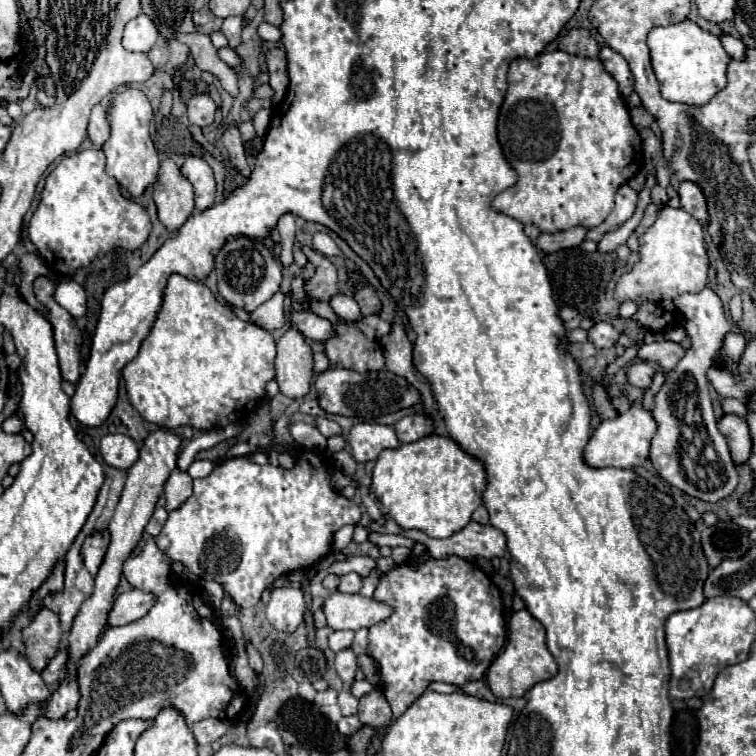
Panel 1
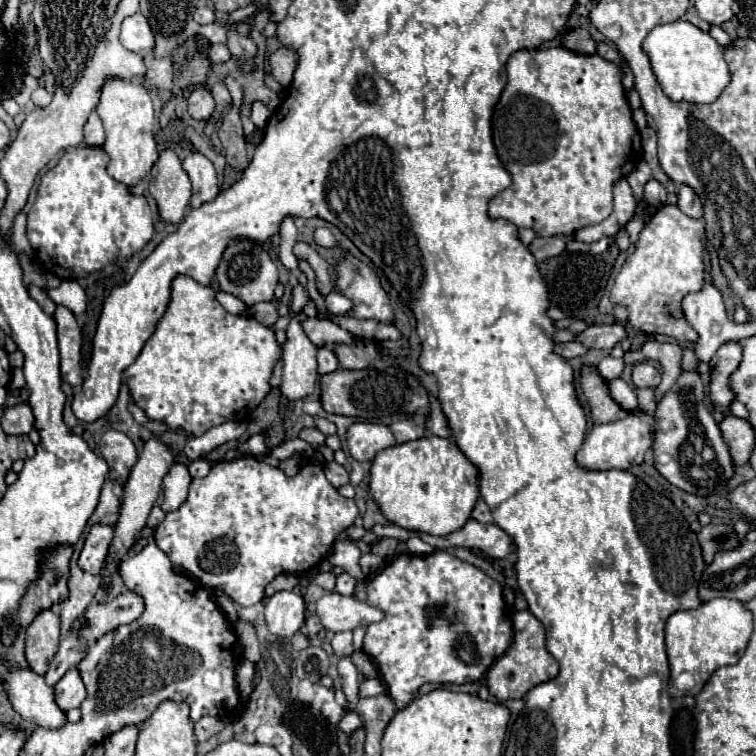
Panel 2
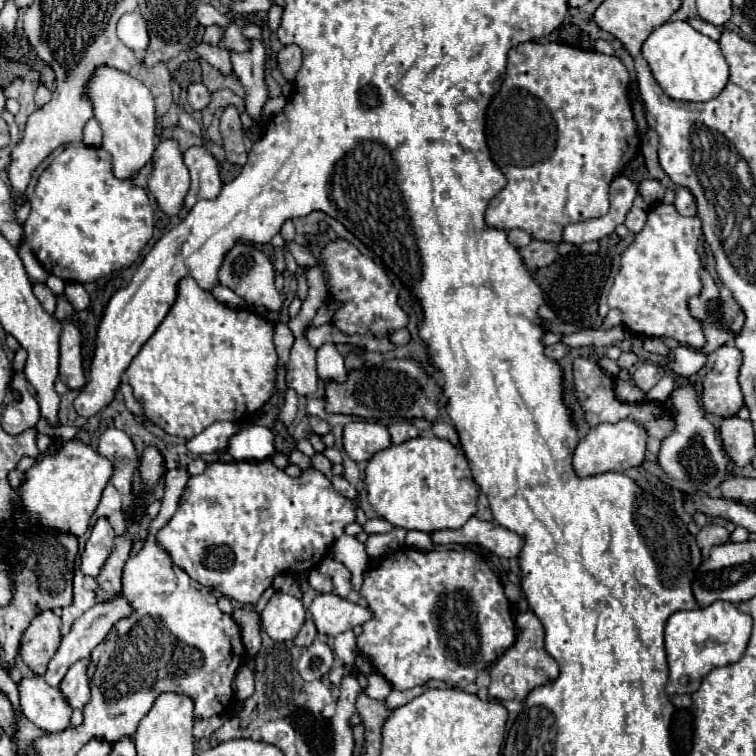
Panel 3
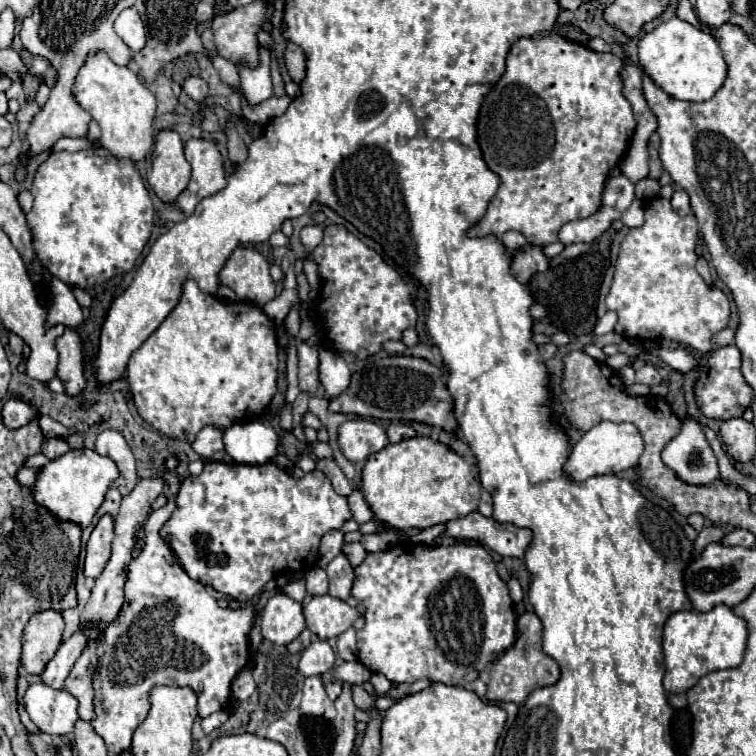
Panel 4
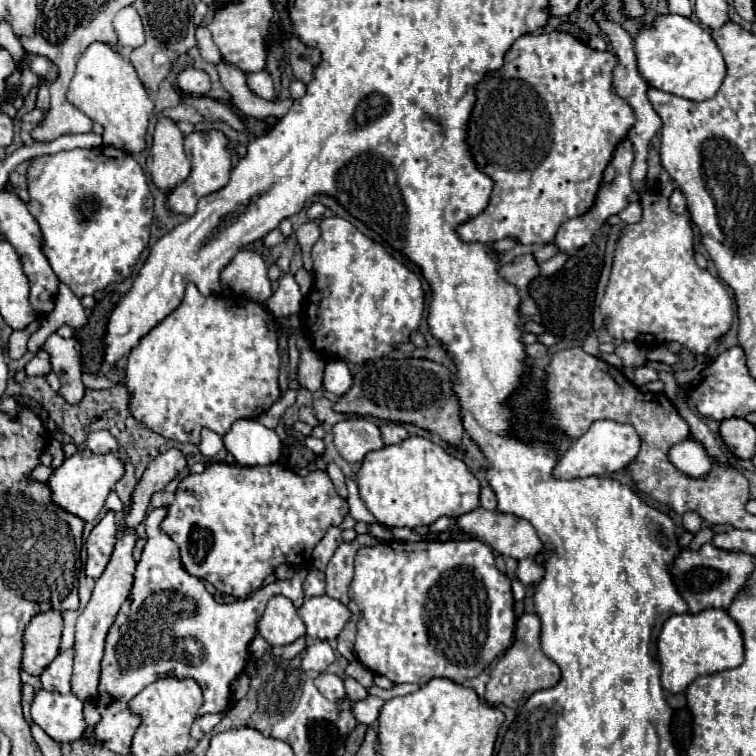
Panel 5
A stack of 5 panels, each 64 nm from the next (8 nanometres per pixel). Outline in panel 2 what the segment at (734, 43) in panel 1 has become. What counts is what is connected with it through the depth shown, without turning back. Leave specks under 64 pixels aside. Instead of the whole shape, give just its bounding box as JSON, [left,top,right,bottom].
[710,26,734,48]

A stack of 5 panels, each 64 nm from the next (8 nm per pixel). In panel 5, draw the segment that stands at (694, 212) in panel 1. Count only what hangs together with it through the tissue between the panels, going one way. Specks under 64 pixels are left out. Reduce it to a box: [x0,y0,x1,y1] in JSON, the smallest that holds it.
[670,190,688,214]

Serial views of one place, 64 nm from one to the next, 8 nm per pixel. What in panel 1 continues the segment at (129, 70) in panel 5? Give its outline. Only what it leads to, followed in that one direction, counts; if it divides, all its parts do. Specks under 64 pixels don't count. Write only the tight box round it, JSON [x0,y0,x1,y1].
[104,88,160,198]

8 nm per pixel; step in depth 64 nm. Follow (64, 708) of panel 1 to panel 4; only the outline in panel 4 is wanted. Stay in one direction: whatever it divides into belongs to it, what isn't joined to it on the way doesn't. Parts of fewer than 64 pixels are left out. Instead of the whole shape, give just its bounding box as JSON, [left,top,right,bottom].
[64,640,98,720]

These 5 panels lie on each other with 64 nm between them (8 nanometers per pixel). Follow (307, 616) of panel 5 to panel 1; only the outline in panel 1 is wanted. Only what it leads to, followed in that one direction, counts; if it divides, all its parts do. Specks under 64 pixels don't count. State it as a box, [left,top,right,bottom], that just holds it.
[324,592,394,630]

